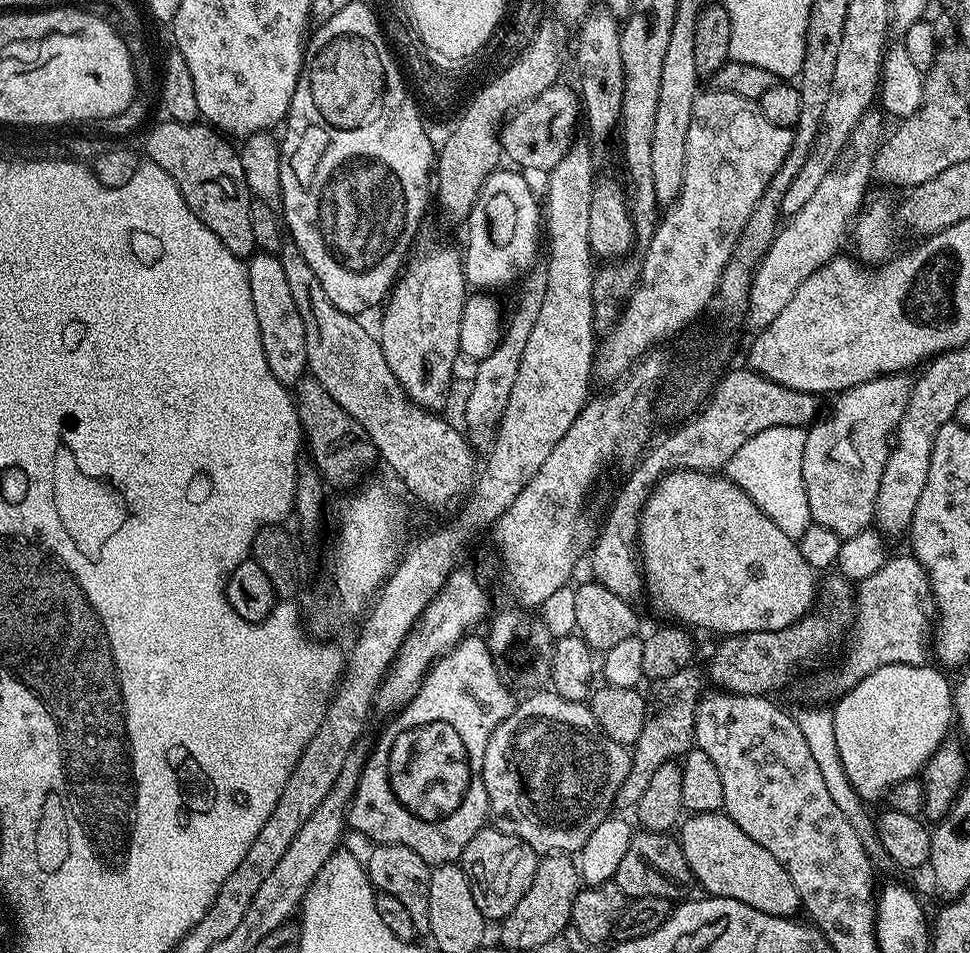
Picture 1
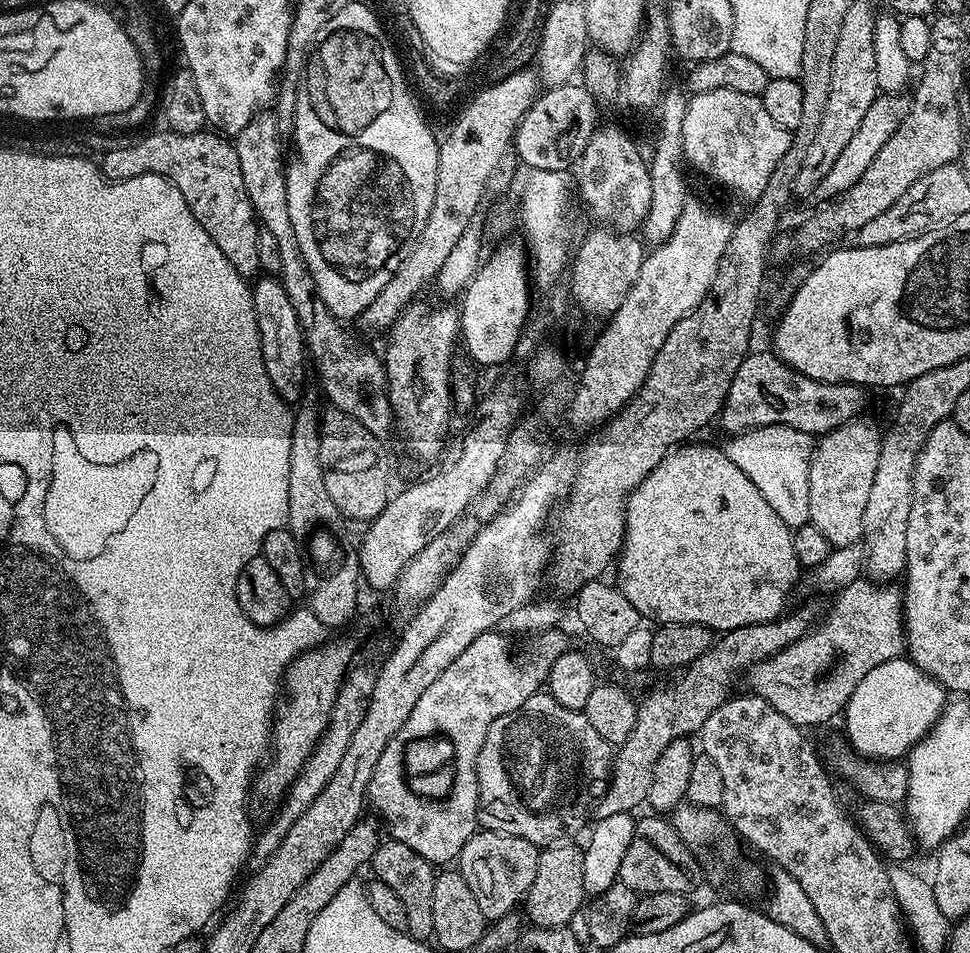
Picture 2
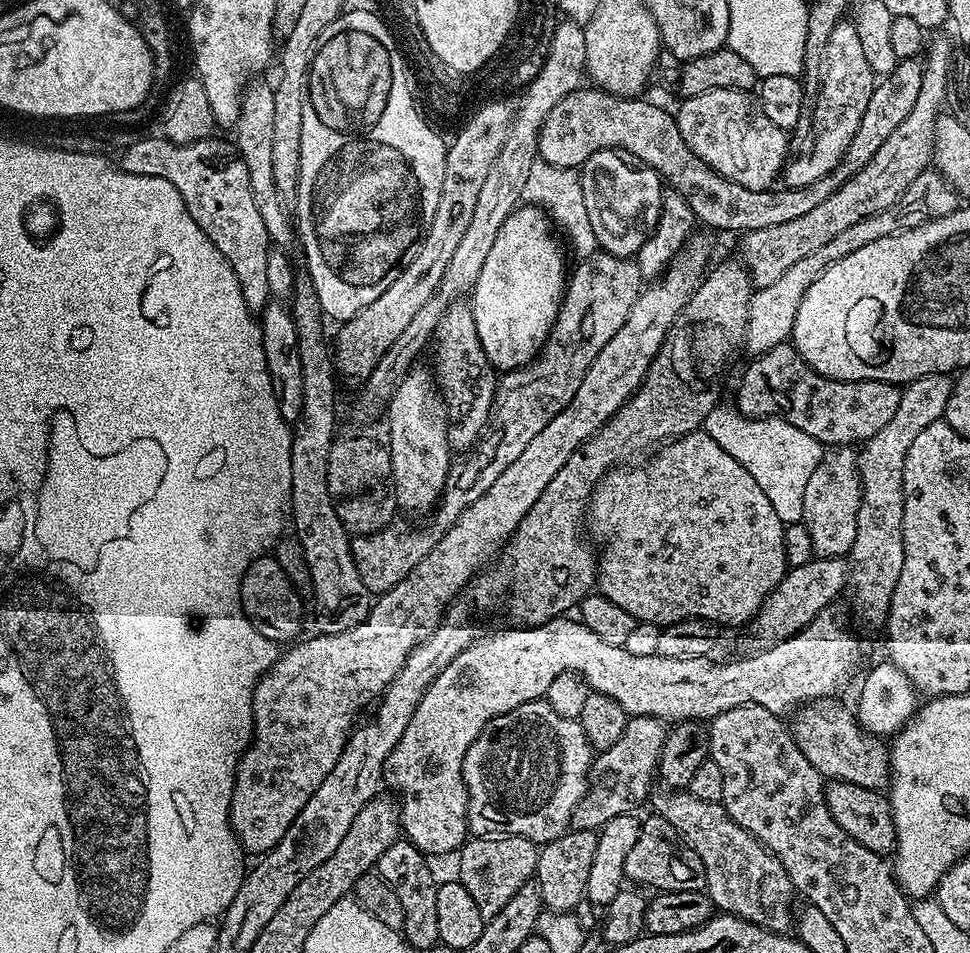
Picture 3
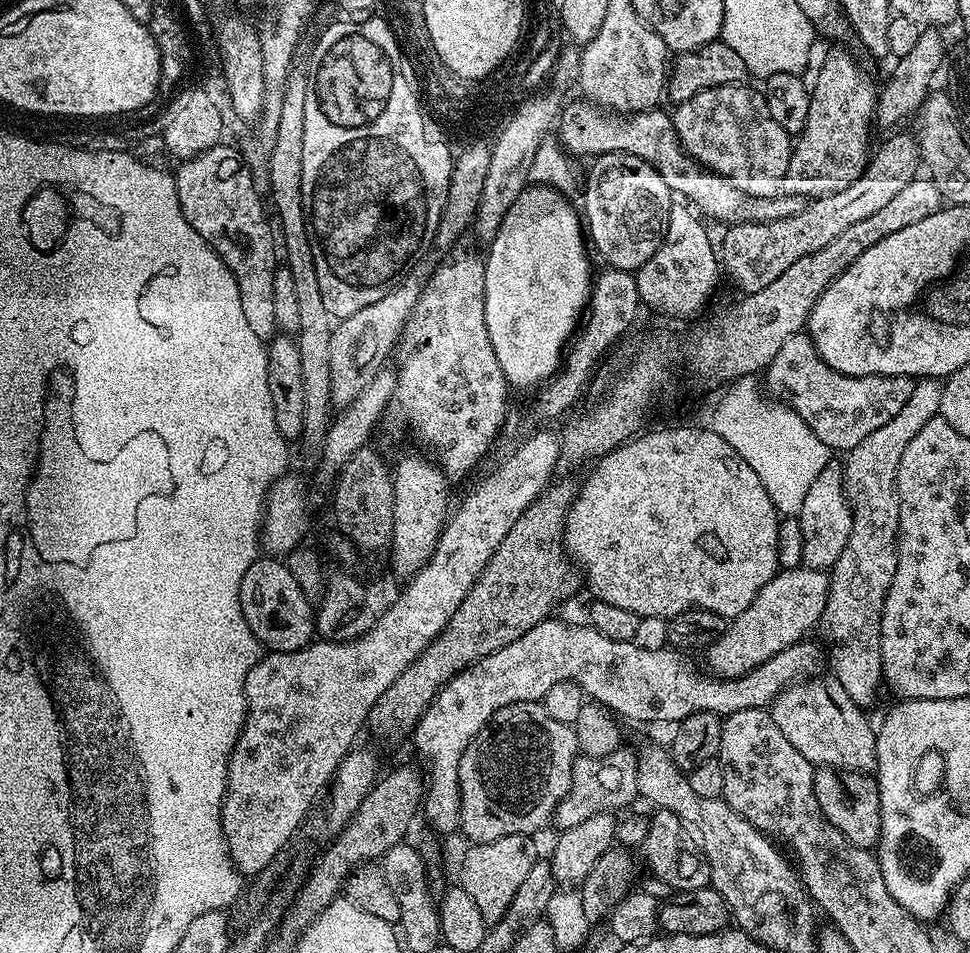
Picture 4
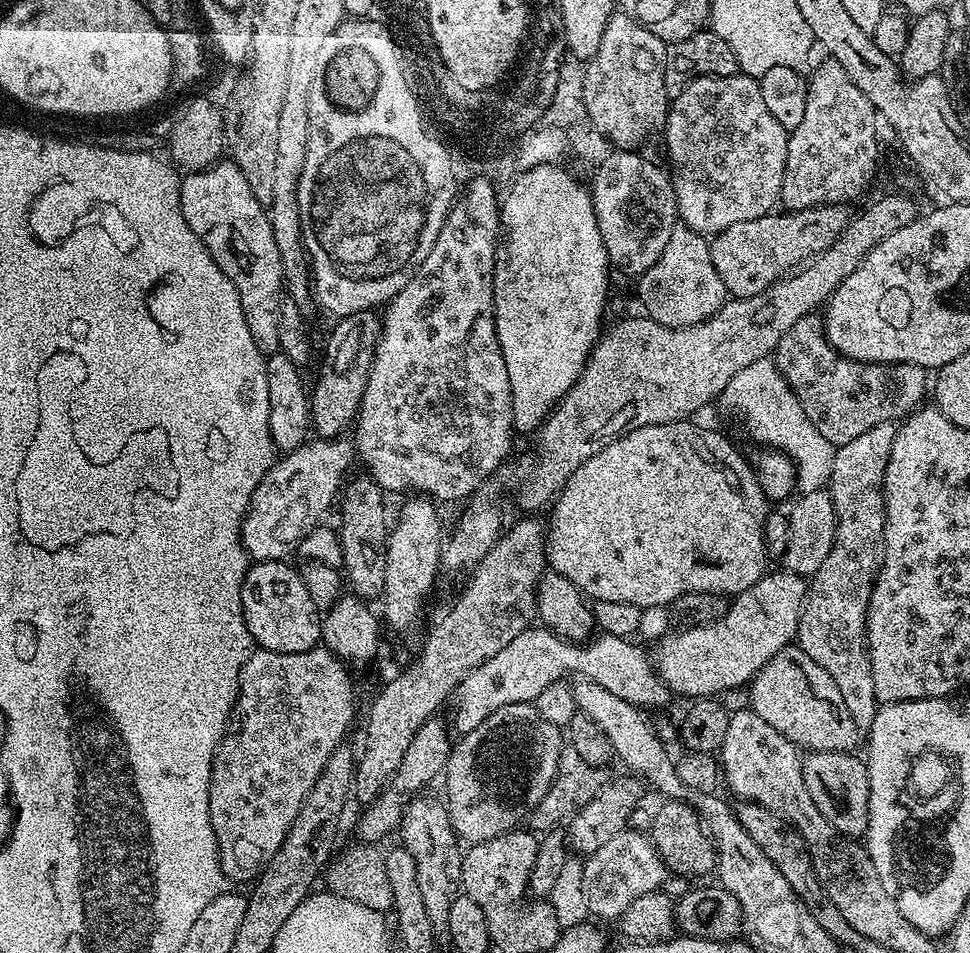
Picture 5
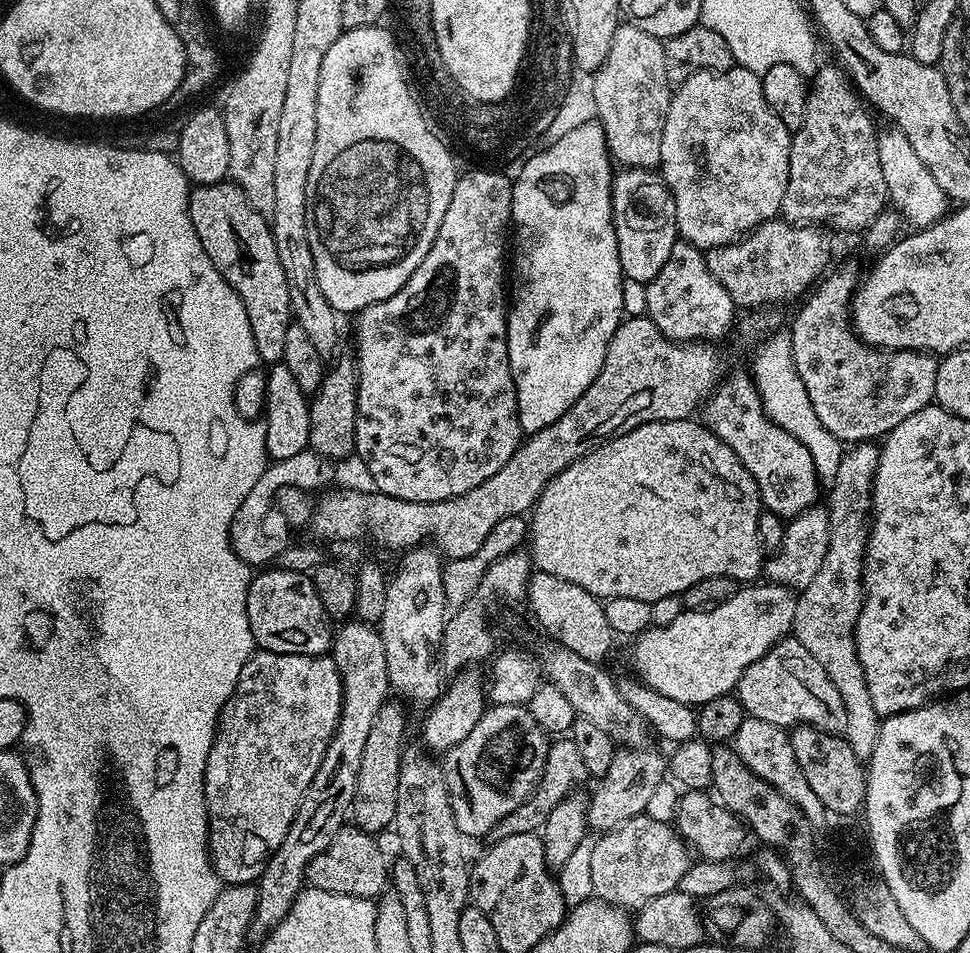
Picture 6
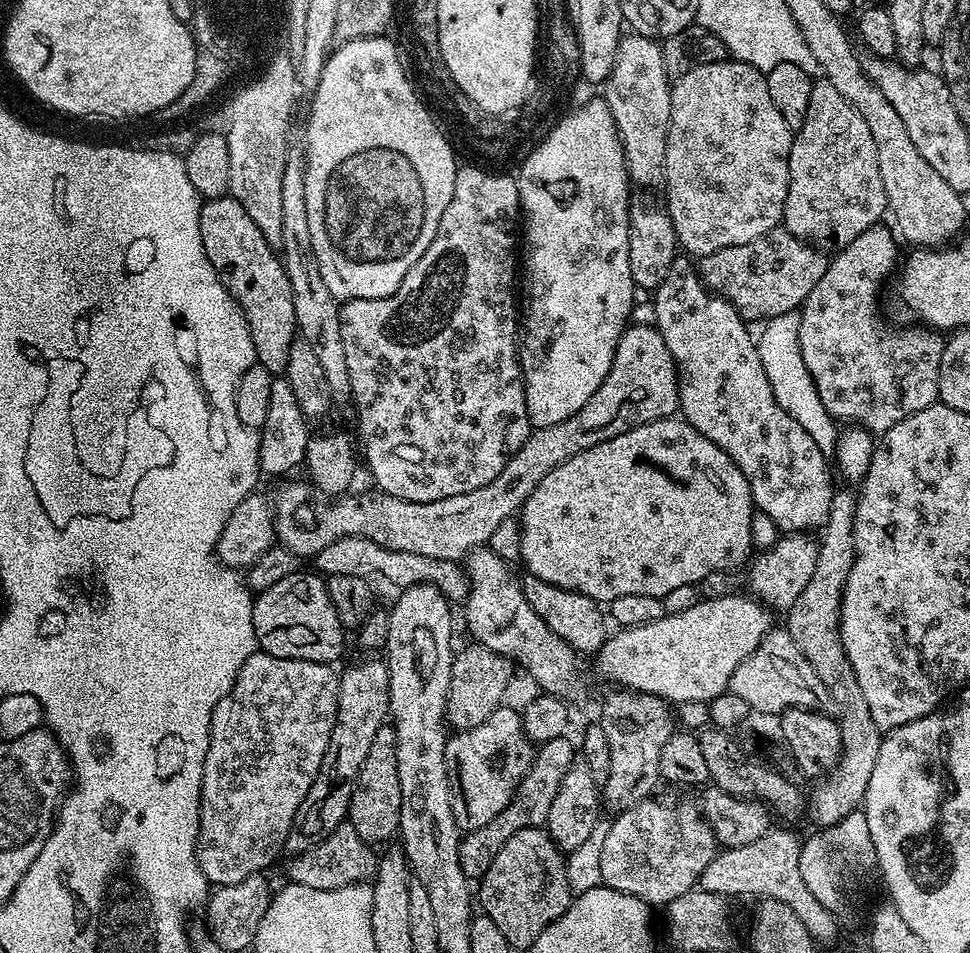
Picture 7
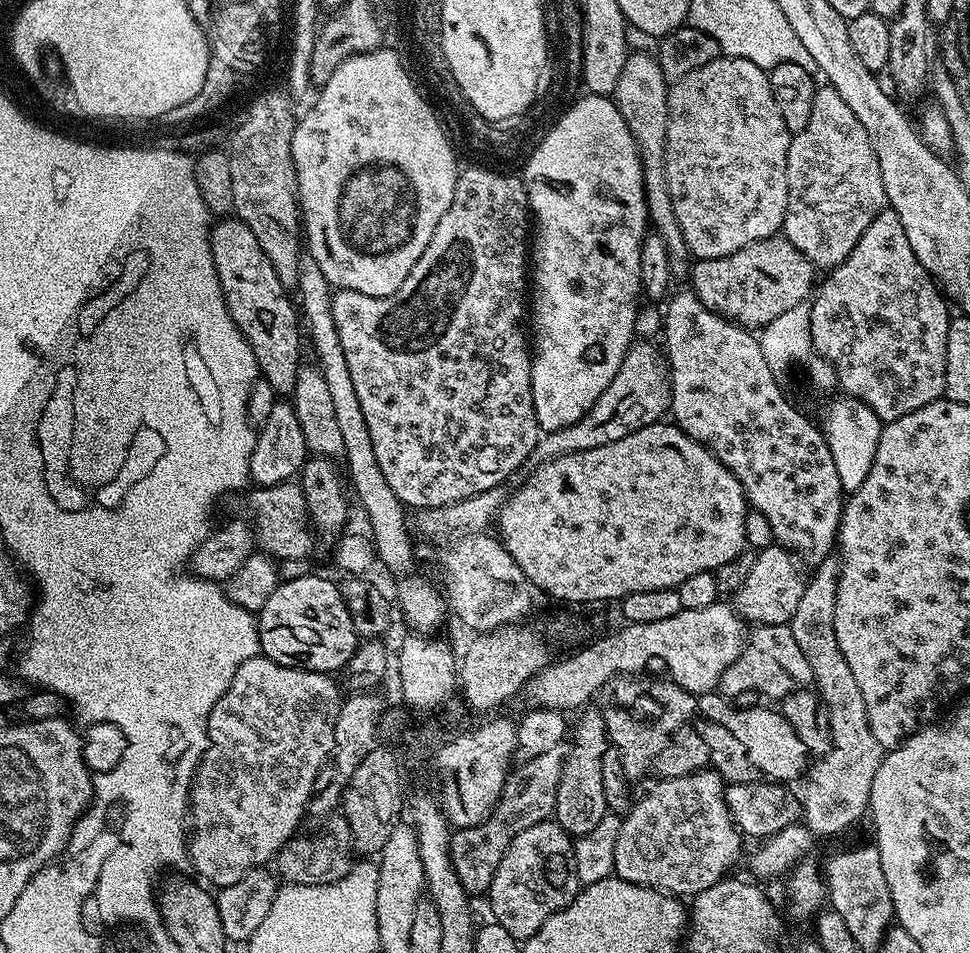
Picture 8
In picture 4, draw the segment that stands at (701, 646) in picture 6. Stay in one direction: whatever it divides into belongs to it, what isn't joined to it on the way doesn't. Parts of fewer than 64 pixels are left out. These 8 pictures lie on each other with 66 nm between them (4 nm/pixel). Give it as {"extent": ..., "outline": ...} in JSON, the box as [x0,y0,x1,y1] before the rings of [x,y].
{"extent":[708,566,829,678],"outline":[[[803,566],[798,568],[780,568],[776,576],[770,578],[770,582],[766,582],[766,586],[762,586],[760,593],[750,602],[750,606],[746,606],[746,610],[742,610],[742,614],[735,617],[725,627],[724,631],[719,633],[709,643],[713,643],[708,648],[708,664],[712,667],[709,669],[721,678],[741,676],[750,670],[754,670],[774,654],[786,650],[792,644],[801,643],[807,637],[804,635],[811,628],[813,631],[819,623],[820,614],[828,597],[828,577],[829,573],[819,568],[805,568]]]}

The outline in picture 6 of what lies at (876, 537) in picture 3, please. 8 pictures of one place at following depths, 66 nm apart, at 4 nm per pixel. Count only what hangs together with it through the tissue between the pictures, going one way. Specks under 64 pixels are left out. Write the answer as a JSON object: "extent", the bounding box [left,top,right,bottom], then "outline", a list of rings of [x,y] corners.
{"extent":[791,442,882,758],"outline":[[[856,442],[838,462],[838,478],[834,478],[826,492],[830,546],[814,582],[810,582],[810,586],[806,586],[796,597],[791,630],[794,639],[814,654],[814,659],[820,663],[822,670],[826,670],[830,682],[838,686],[842,706],[846,706],[846,726],[842,735],[850,750],[861,758],[872,755],[882,723],[882,718],[874,710],[874,702],[870,702],[866,674],[856,653],[856,623],[864,605],[864,553],[868,550],[872,483],[879,457],[880,450],[875,443]]]}

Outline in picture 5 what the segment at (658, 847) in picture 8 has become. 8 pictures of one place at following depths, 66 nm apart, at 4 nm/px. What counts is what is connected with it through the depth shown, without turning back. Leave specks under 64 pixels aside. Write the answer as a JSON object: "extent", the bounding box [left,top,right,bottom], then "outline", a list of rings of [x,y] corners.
{"extent":[583,830,670,921],"outline":[[[625,830],[618,838],[610,838],[606,846],[587,853],[583,861],[585,894],[593,917],[619,921],[620,916],[642,894],[661,891],[663,882],[670,875],[663,858],[656,853],[656,846],[643,831]]]}

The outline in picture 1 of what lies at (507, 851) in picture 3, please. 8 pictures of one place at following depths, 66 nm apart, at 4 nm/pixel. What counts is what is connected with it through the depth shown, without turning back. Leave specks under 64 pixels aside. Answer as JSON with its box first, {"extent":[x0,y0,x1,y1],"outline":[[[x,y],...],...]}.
{"extent":[459,826,538,922],"outline":[[[485,826],[470,842],[466,842],[466,850],[460,856],[459,863],[462,865],[468,881],[474,894],[474,902],[478,902],[478,910],[484,915],[485,921],[495,922],[503,921],[505,916],[509,916],[522,902],[522,894],[530,890],[530,882],[534,882],[534,874],[538,863],[538,853],[531,848],[522,838],[514,838],[505,832],[499,832],[498,829],[491,826]]]}

